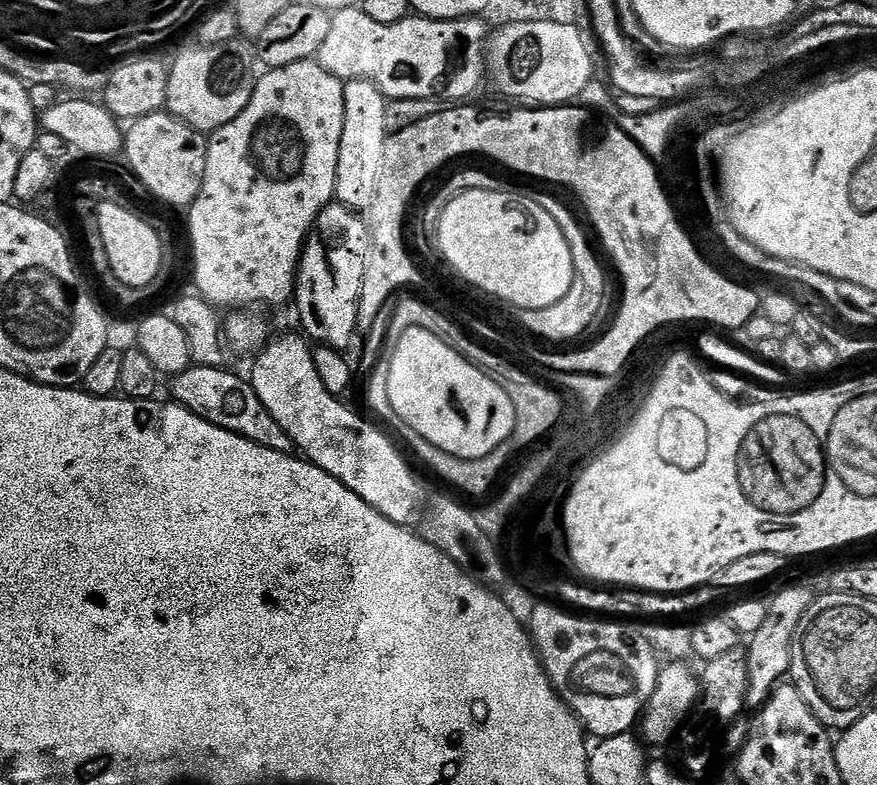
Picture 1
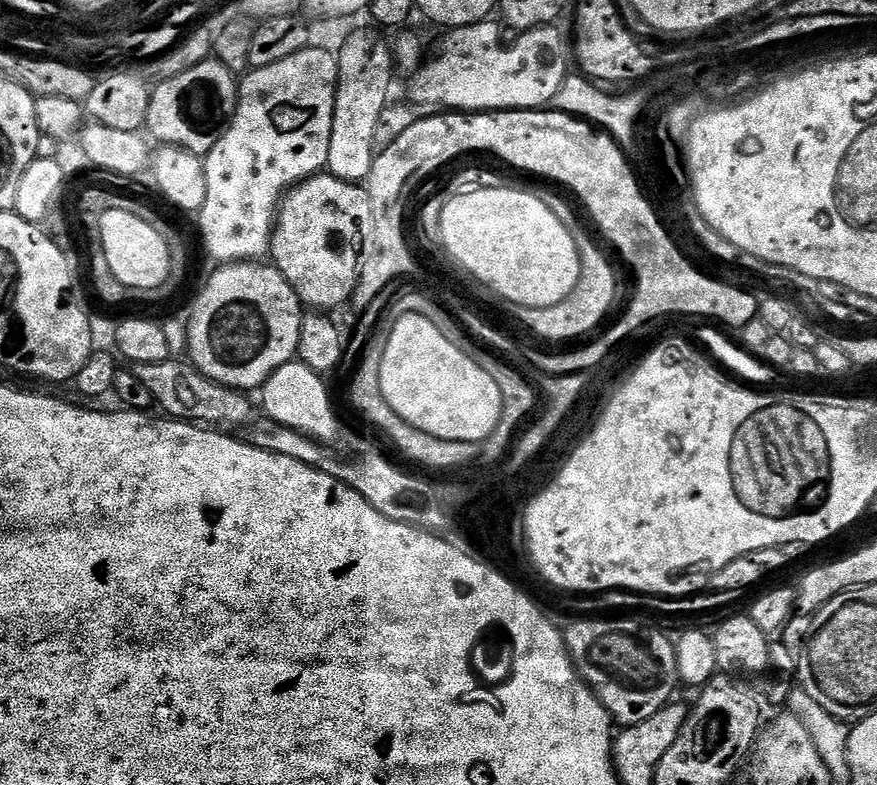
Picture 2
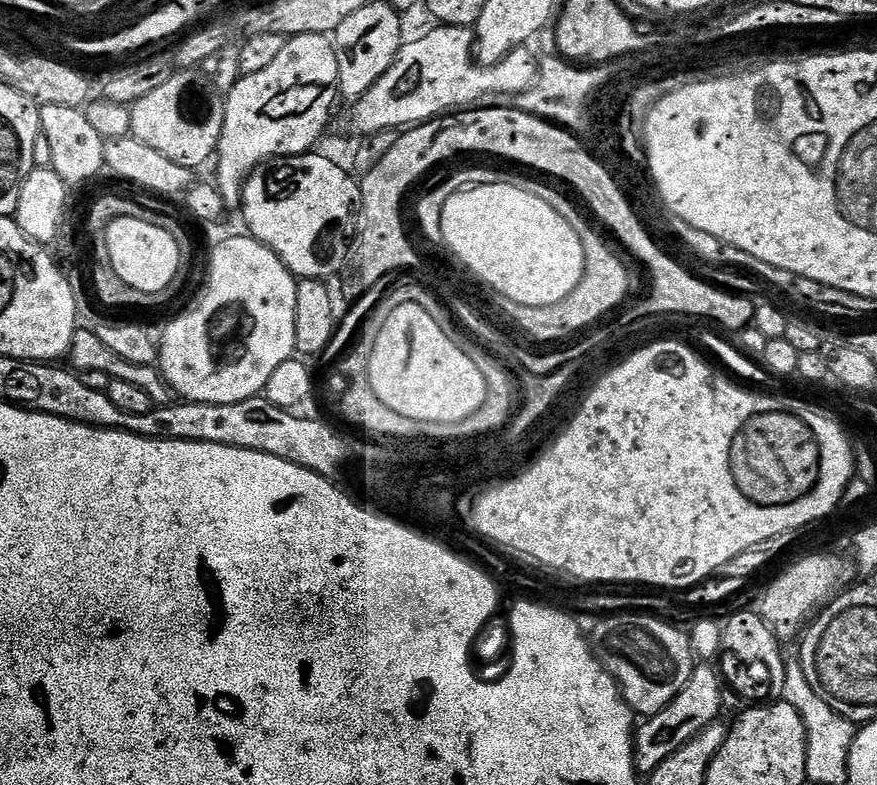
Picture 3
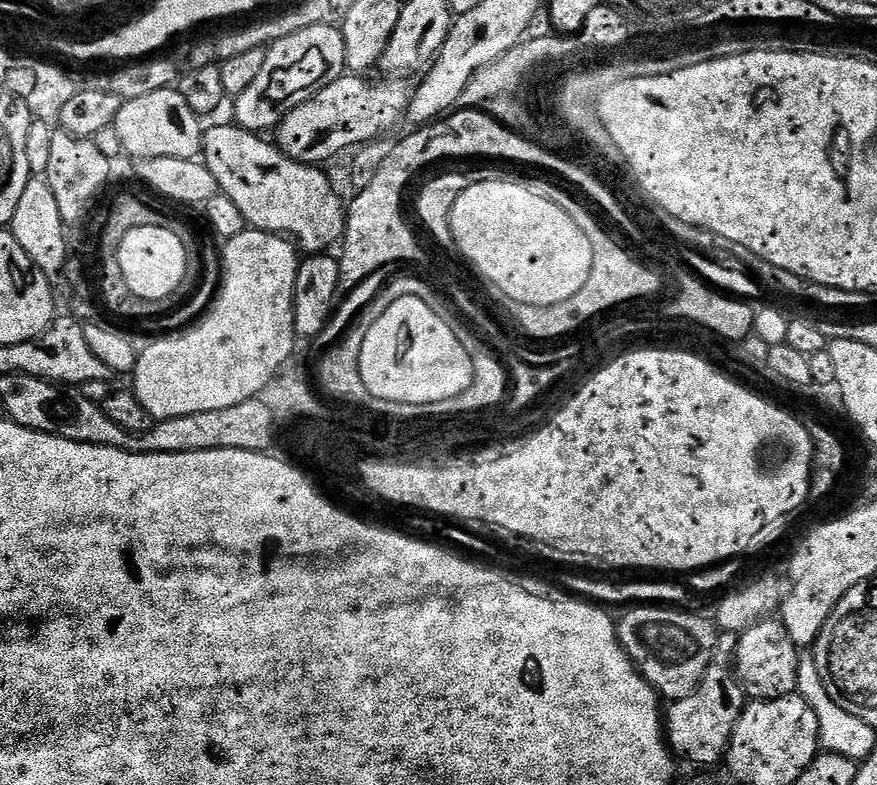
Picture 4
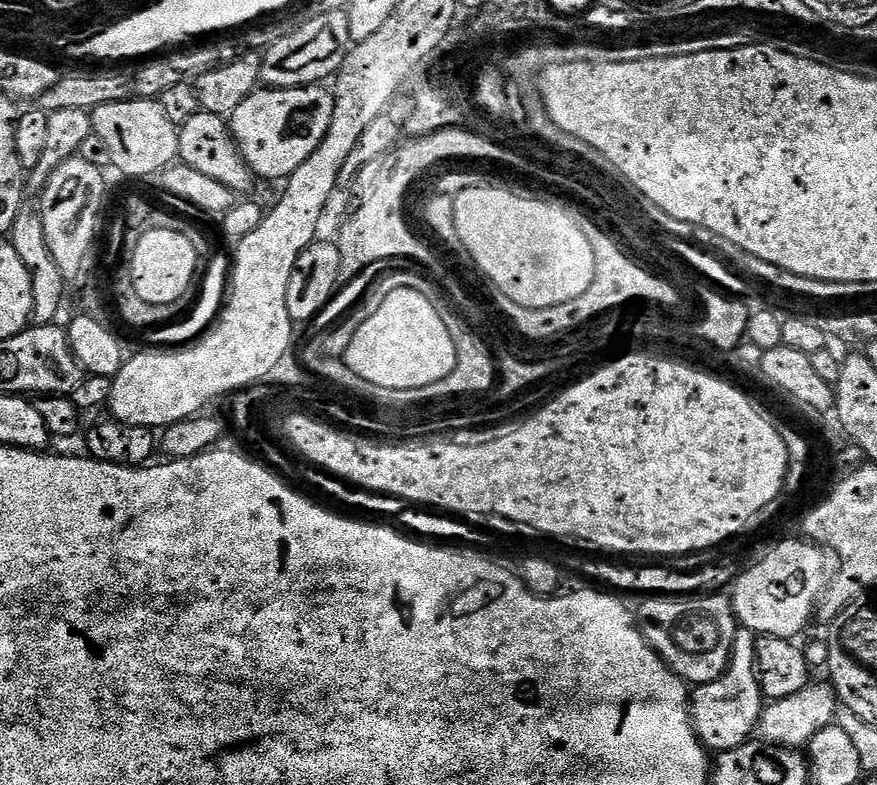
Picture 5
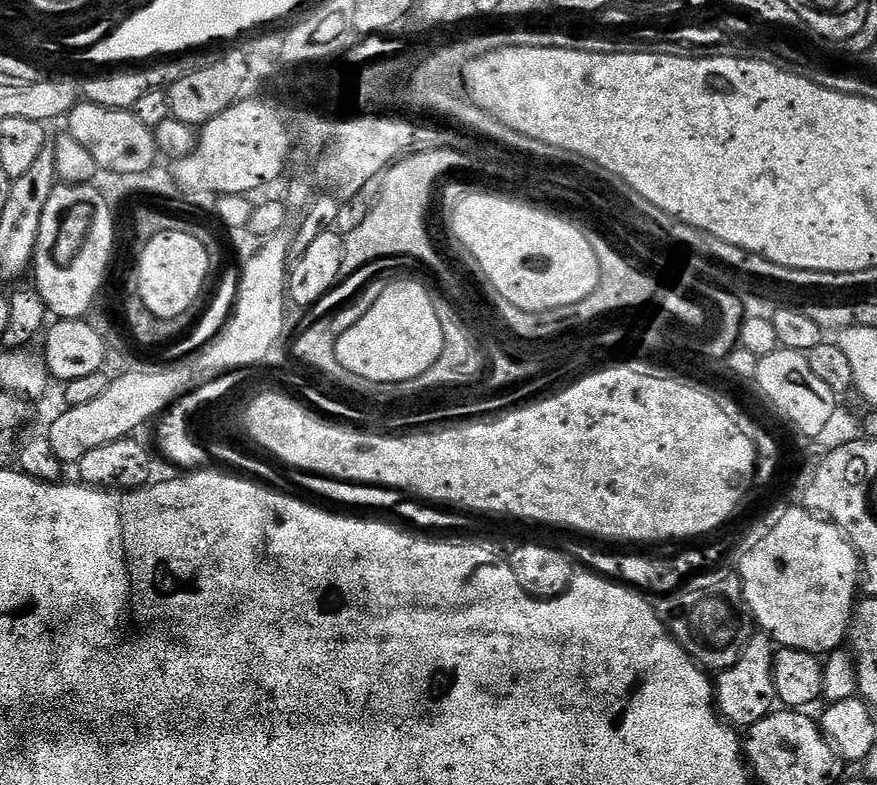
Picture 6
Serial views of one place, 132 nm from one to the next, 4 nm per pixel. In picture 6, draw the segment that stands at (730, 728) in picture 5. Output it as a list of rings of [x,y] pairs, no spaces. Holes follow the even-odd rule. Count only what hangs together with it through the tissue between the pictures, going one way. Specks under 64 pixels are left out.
[[[753,634],[743,654],[732,668],[725,668],[714,680],[714,703],[717,713],[729,725],[747,730],[763,716],[769,715],[777,703],[774,690],[774,641],[767,634]]]

